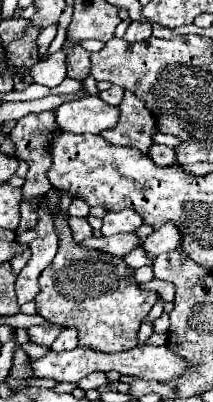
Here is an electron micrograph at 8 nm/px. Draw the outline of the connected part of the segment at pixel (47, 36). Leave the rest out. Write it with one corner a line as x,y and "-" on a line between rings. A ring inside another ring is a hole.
57,24
48,26
47,28
41,31
38,40
39,46
39,58
42,58
46,54
52,40
57,34

